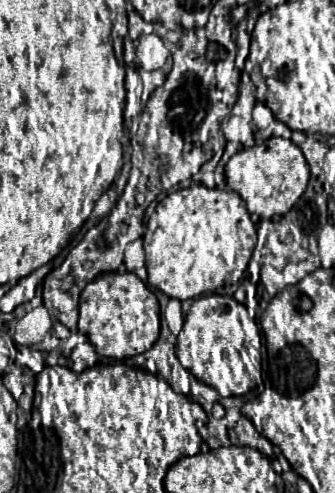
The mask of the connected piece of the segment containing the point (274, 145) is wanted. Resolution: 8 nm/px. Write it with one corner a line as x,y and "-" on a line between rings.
271,137
229,157
225,163
225,179
229,189
241,195
249,213
261,219
271,219
273,215
287,215
295,203
299,203
309,187
309,165
299,147
289,139

